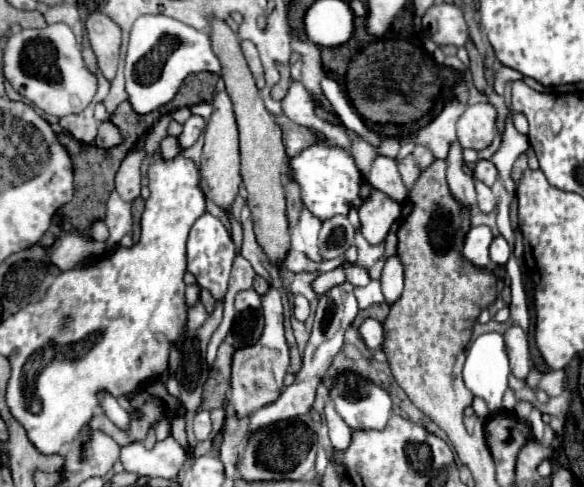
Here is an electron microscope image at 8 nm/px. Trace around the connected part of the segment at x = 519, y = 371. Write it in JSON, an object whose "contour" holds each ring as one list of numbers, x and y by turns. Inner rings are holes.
{"contour":[[511,325,505,333,505,349,507,349,507,357,511,363,511,373,519,379,527,379,529,373,529,343,527,343,527,335,523,333,523,329,519,325]]}

